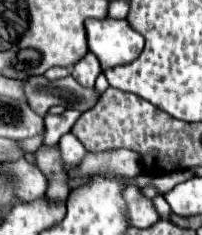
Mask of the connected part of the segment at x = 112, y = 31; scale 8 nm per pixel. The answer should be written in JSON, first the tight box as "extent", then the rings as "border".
{"extent":[84,19,144,69],"border":[[[88,19],[84,27],[88,51],[98,57],[102,69],[134,61],[144,47],[144,37],[136,33],[126,19]]]}

